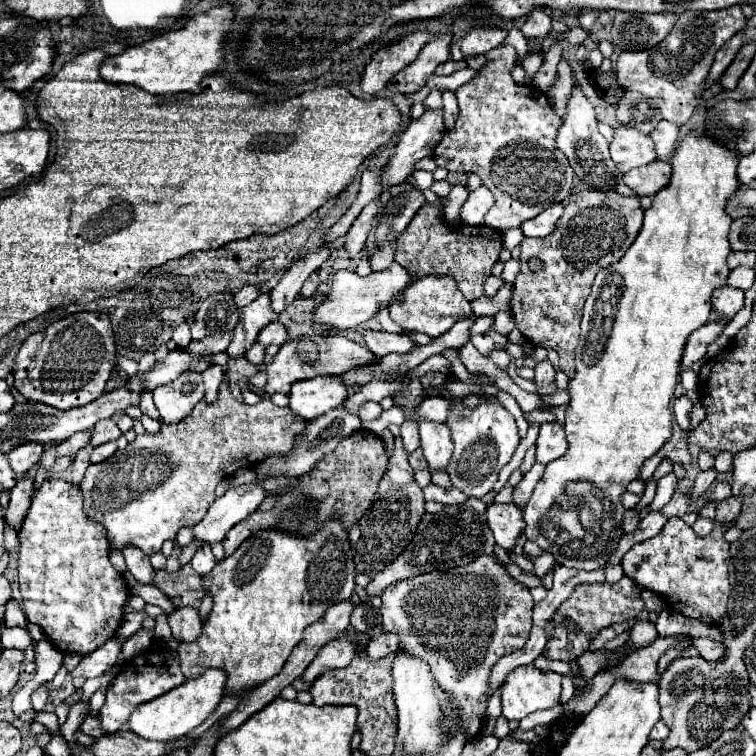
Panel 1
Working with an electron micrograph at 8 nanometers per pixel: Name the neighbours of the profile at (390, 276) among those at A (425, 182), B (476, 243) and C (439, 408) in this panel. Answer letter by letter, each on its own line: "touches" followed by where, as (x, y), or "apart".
A: apart
B: touches (406, 269)
C: apart

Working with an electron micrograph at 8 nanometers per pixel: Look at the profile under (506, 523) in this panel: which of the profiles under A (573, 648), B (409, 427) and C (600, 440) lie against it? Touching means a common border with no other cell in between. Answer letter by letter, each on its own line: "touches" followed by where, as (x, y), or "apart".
A: apart
B: apart
C: touches (523, 520)

